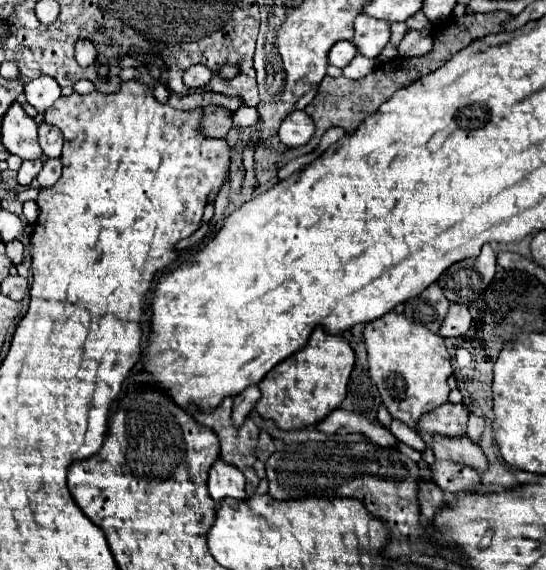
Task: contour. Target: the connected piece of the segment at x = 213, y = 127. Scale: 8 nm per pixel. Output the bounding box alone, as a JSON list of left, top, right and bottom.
[201,105,231,139]

